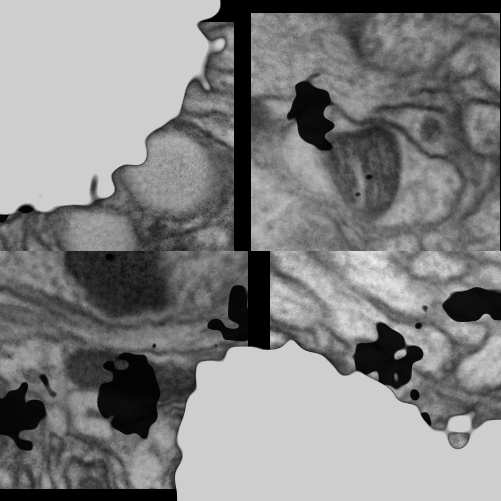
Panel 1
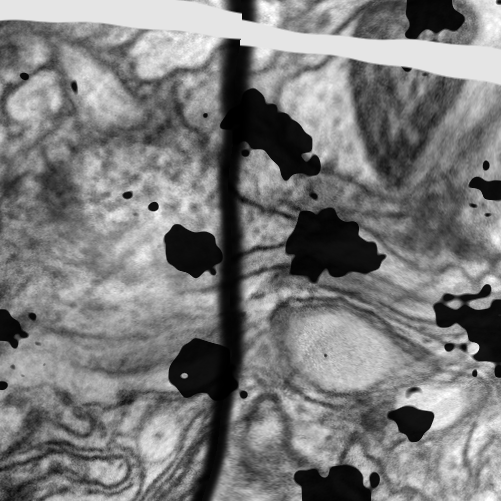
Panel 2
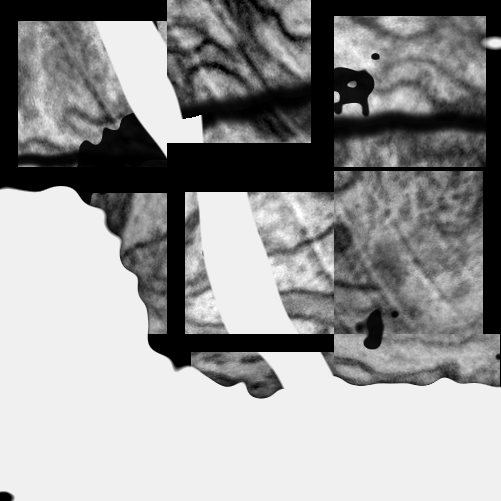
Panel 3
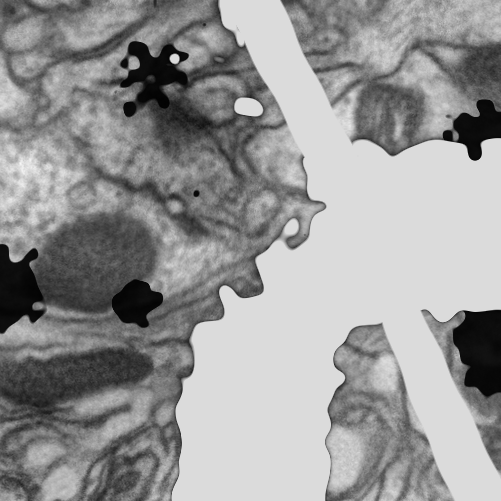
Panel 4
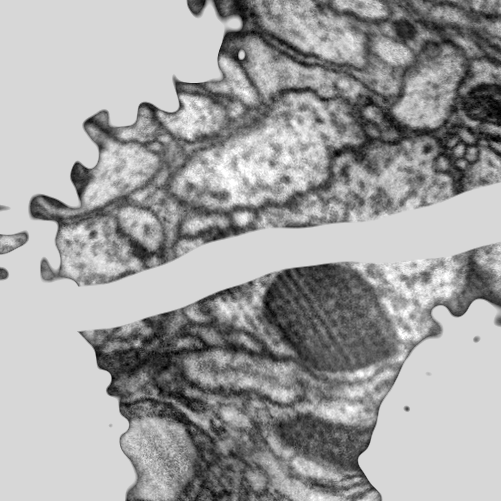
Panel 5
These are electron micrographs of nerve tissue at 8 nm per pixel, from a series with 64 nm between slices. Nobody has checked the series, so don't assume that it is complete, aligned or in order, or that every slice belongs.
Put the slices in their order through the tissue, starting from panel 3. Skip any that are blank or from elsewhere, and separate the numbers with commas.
3, 2, 1, 4, 5

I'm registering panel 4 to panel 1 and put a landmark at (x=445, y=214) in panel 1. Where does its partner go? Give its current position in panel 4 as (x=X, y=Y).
(x=258, y=178)

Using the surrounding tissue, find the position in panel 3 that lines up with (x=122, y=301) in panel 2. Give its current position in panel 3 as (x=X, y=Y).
(x=437, y=291)

